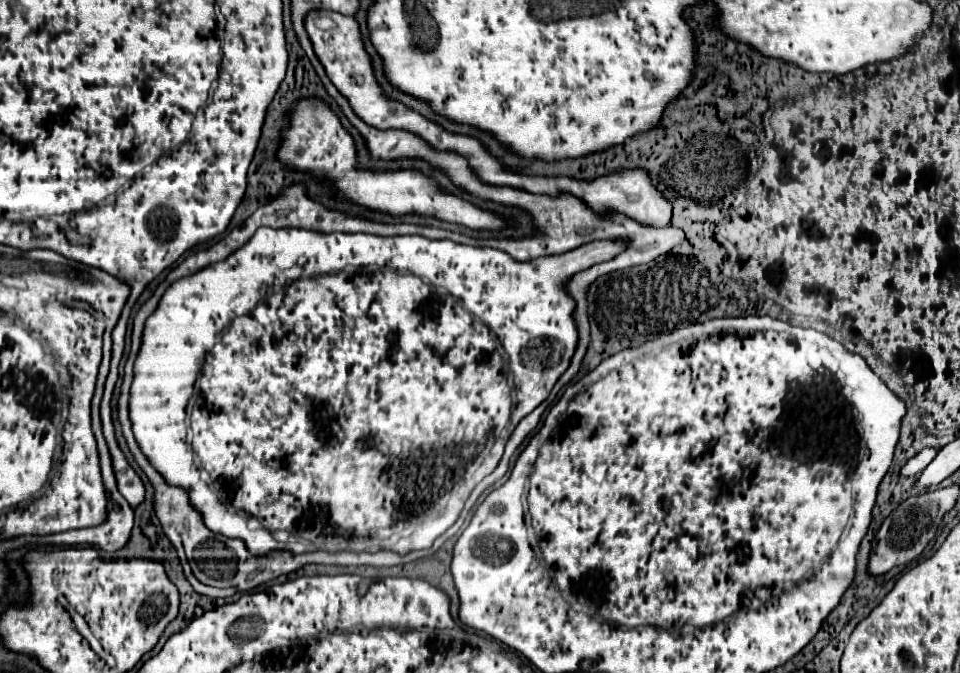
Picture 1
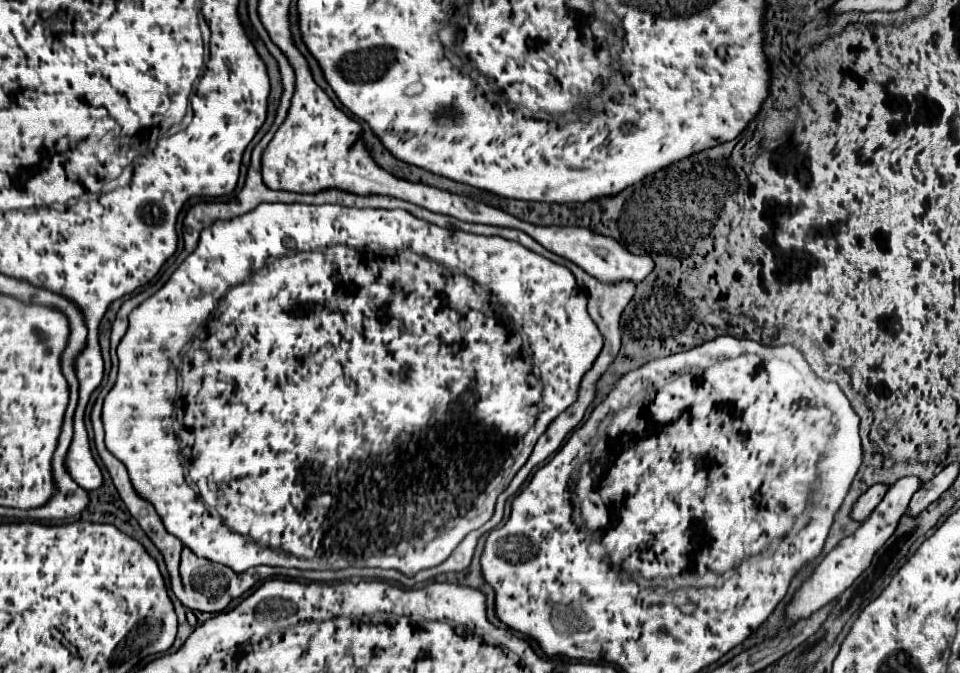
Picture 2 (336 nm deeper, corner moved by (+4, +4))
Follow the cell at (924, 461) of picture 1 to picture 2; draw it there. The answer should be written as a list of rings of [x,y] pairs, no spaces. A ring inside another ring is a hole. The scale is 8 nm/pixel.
[[[877,483],[877,485],[869,487],[869,489],[855,501],[855,505],[853,505],[849,517],[851,517],[853,521],[865,521],[865,519],[871,515],[871,511],[879,505],[879,501],[883,499],[885,491],[887,491],[887,485],[883,485],[883,483]]]

